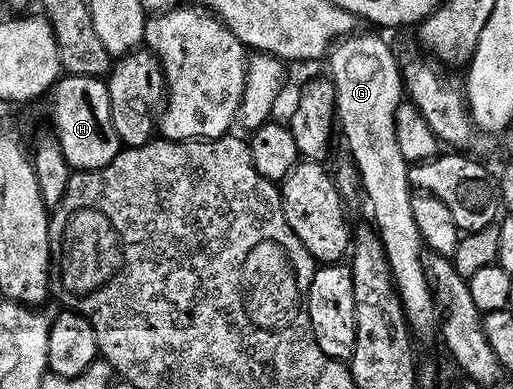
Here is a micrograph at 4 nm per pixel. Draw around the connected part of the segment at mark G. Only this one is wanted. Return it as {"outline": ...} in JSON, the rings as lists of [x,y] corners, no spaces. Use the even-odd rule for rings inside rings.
{"outline":[[[355,32],[343,37],[331,48],[328,54],[330,61],[329,80],[334,85],[334,108],[336,125],[342,128],[342,137],[350,148],[349,160],[358,171],[361,192],[366,192],[366,201],[370,204],[370,213],[374,216],[373,228],[382,241],[386,252],[386,261],[390,264],[390,274],[394,278],[402,307],[406,310],[409,324],[415,330],[426,329],[435,324],[434,295],[422,266],[424,246],[422,236],[416,227],[416,219],[412,215],[412,190],[408,179],[408,162],[400,155],[400,143],[396,143],[396,111],[404,100],[404,82],[400,61],[394,58],[390,45],[382,37],[374,33]]]}

